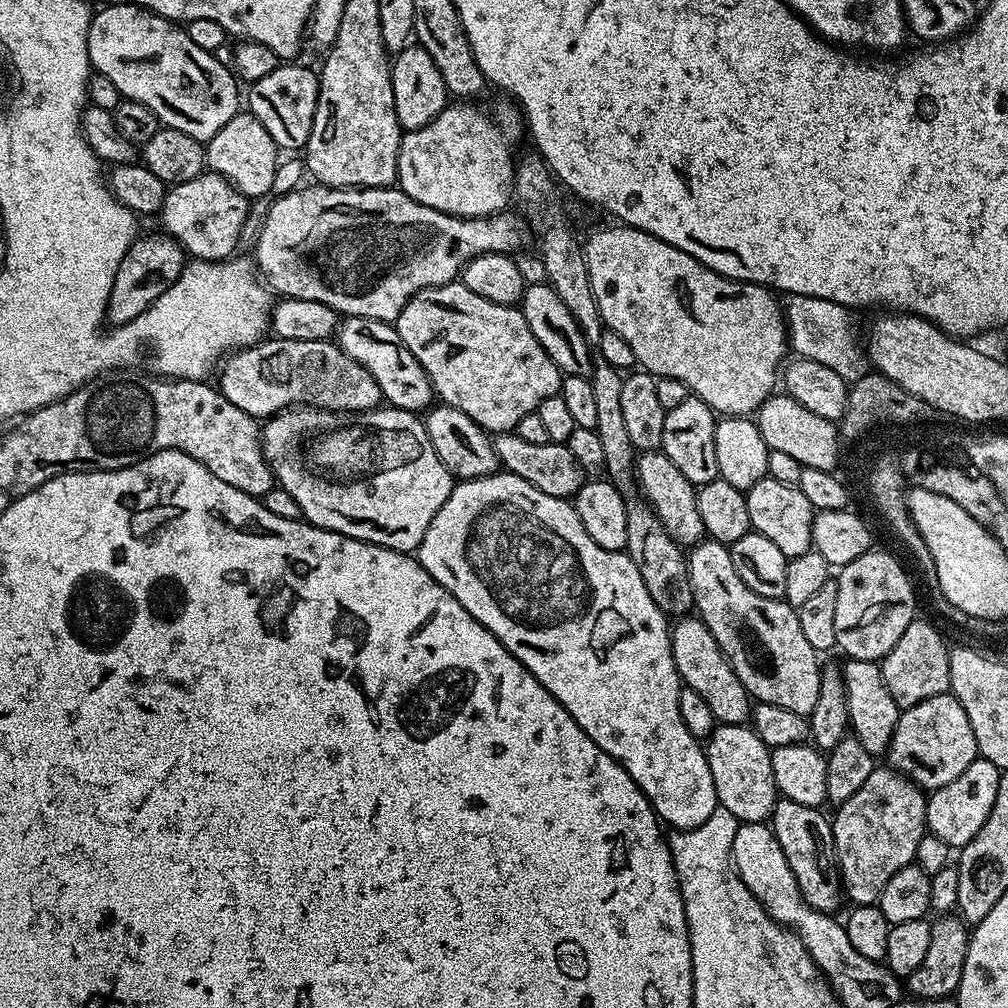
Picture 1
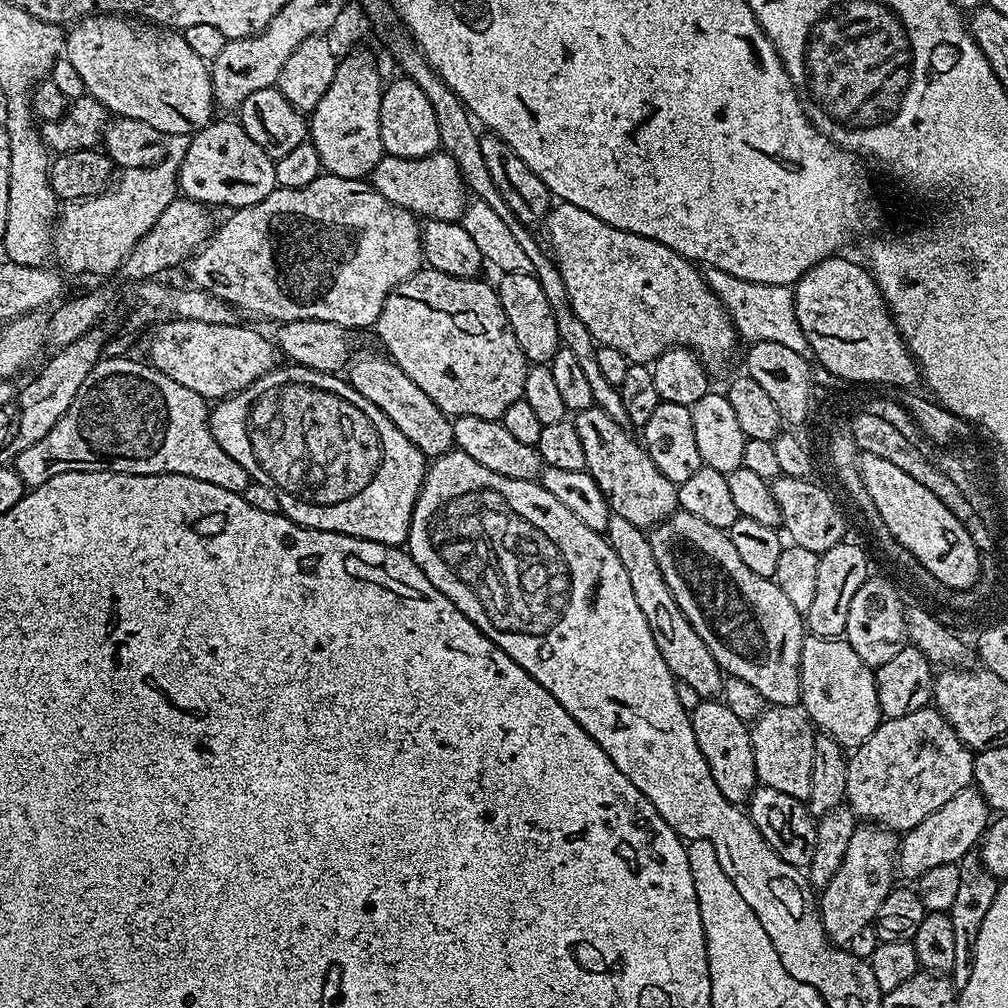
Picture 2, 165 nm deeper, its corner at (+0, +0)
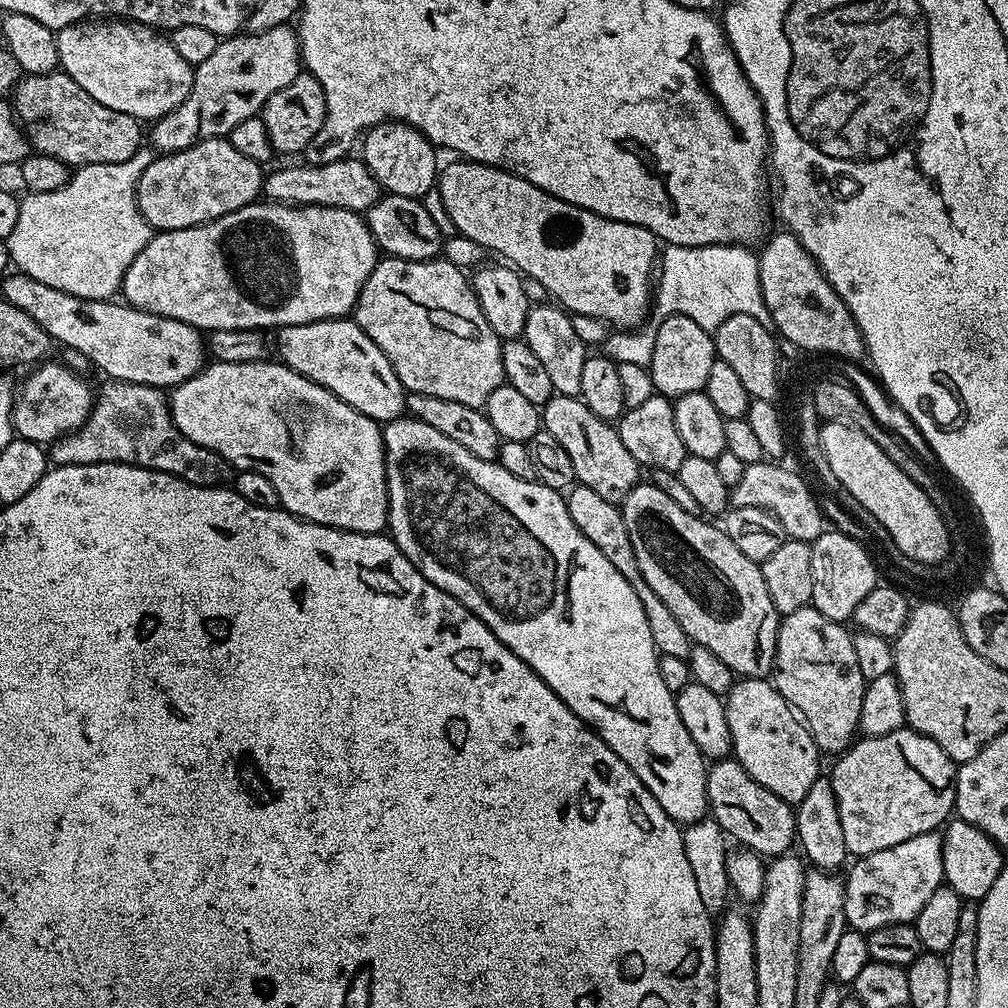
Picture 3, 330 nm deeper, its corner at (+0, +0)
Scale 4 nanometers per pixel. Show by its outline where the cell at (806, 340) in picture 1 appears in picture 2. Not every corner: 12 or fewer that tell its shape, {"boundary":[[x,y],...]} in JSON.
{"boundary":[[708,268],[741,341],[812,356],[789,285]]}

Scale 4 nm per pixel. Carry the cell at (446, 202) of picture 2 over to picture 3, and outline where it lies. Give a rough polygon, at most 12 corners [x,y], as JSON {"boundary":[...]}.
{"boundary":[[363,159],[264,177],[274,204],[367,213],[382,189]]}

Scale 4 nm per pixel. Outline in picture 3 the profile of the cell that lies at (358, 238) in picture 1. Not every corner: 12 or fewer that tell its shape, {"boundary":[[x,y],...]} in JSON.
{"boundary":[[338,206],[157,231],[133,308],[205,333],[347,317],[378,259]]}

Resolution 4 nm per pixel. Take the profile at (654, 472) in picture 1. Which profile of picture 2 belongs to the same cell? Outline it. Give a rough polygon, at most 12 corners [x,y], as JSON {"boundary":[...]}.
{"boundary":[[600,407],[575,413],[586,471],[613,513],[651,530],[678,488]]}

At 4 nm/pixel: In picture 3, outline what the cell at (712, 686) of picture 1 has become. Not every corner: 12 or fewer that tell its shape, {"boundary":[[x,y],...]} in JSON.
{"boundary":[[573,487],[574,526],[634,586],[657,653],[687,660],[694,647],[678,618],[646,586],[620,508]]}

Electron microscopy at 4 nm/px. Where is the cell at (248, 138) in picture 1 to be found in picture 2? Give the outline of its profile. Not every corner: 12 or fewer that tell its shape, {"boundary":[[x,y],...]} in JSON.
{"boundary":[[239,119],[192,136],[178,188],[249,208],[275,188],[274,161]]}

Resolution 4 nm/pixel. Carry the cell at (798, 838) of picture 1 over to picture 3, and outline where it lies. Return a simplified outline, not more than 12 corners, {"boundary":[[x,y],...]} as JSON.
{"boundary":[[734,758],[708,770],[708,807],[725,837],[783,856],[796,814]]}

